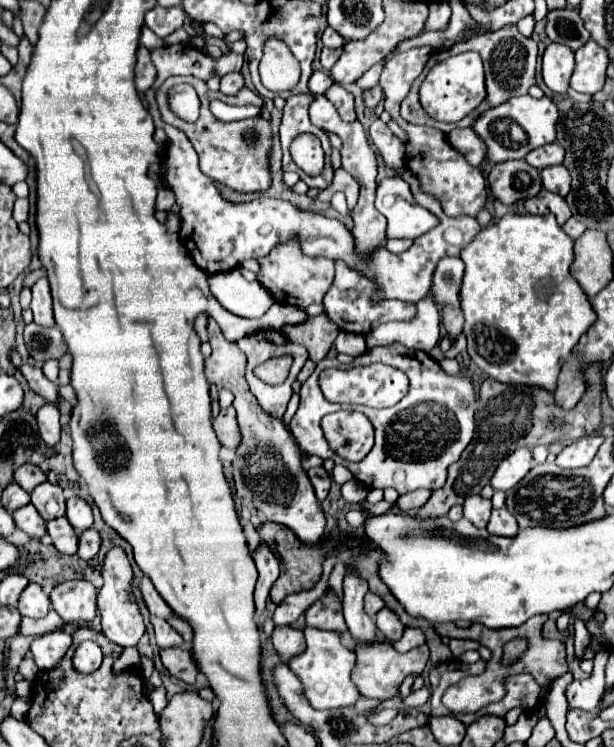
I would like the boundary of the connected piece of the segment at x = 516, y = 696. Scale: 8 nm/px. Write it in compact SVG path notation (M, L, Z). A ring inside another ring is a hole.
M528 674L506 676L504 688L506 688L506 694L504 694L504 698L500 702L492 702L490 706L484 706L474 714L456 714L456 718L468 726L468 724L472 724L476 718L480 718L484 714L504 716L514 706L522 706L524 710L536 710L540 706L540 700L538 700L540 684L536 684L536 680L532 680Z

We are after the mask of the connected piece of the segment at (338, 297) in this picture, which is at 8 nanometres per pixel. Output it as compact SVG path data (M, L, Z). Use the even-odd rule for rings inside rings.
M336 260L336 278L330 290L324 296L324 310L326 316L342 330L342 332L352 332L352 334L368 334L376 324L380 322L394 322L394 320L412 320L416 316L416 306L406 304L400 300L392 302L372 302L372 292L374 292L374 282L360 276L358 272L350 270L344 262Z

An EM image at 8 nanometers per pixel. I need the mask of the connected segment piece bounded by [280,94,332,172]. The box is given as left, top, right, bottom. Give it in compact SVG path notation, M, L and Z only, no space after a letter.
M294 94L286 100L284 106L284 116L282 116L282 124L280 124L280 140L282 140L282 152L284 152L284 160L282 160L282 168L284 172L298 172L298 166L292 162L290 152L286 148L286 144L290 144L298 134L302 132L312 132L322 140L322 148L326 152L326 158L330 156L330 140L328 134L324 130L318 130L316 126L310 124L310 104L314 102L312 94Z

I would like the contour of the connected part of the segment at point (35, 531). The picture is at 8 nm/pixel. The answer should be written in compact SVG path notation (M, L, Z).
M26 504L24 508L16 510L14 522L20 530L24 530L28 536L44 536L46 534L46 520L38 514L38 510L32 504Z

